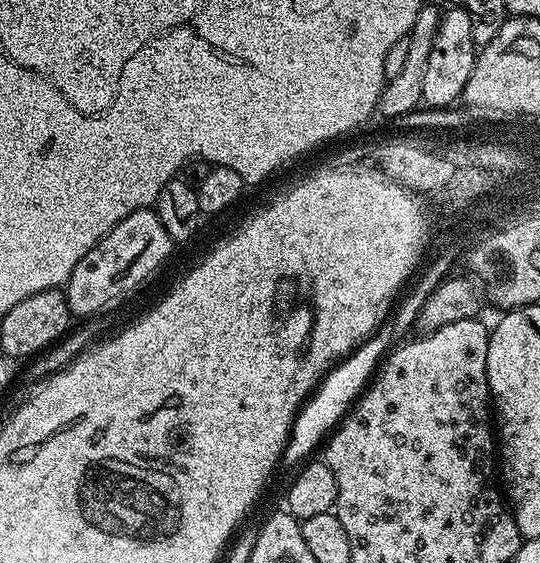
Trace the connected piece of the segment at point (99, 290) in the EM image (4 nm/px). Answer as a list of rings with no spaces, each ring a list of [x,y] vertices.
[[[141,208],[128,218],[124,218],[80,262],[76,262],[76,270],[66,279],[64,291],[70,307],[71,317],[97,317],[97,312],[105,304],[113,302],[117,296],[133,290],[137,284],[142,284],[170,256],[172,241],[168,230],[164,230],[164,222],[160,222],[157,211]]]

